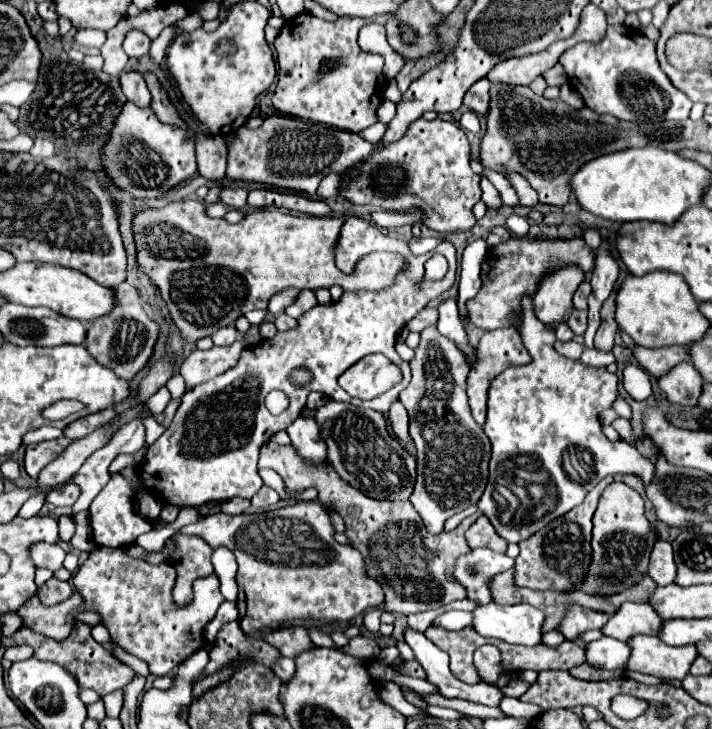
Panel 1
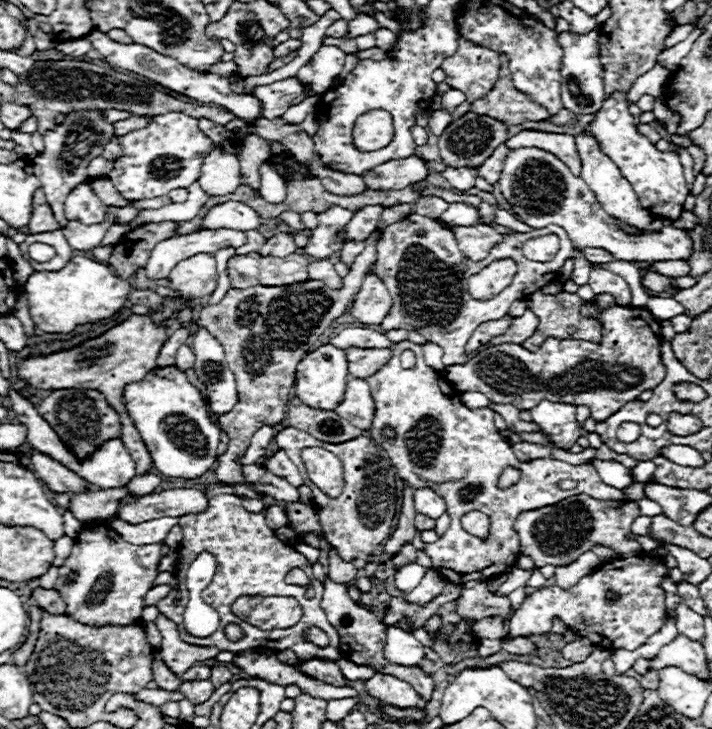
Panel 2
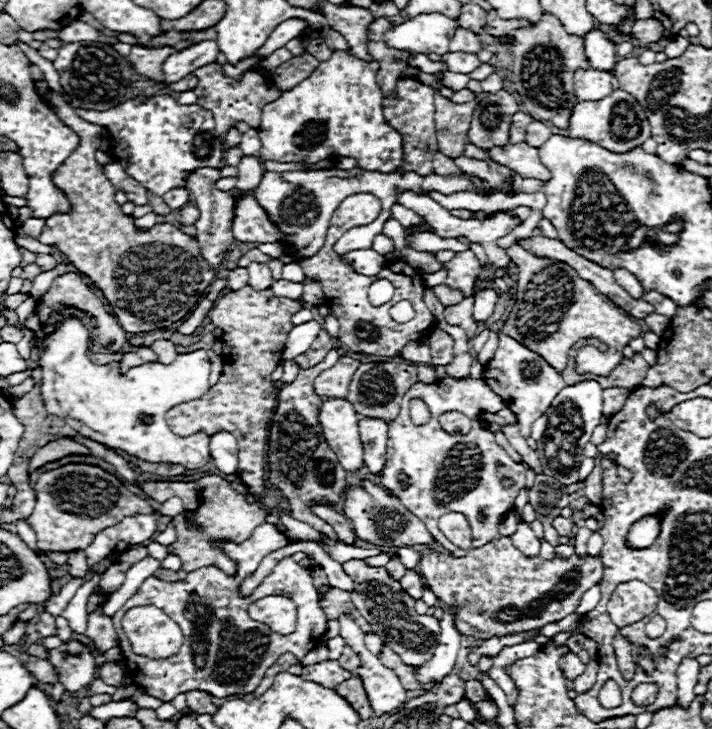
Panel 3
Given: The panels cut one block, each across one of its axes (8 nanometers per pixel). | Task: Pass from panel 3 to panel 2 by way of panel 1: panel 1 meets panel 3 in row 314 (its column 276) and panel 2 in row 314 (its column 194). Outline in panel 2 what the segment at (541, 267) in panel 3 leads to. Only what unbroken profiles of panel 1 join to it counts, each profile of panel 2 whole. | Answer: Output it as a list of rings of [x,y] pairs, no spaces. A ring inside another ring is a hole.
[[[526,310],[522,316],[512,320],[512,326],[498,338],[494,338],[490,344],[504,344],[504,342],[512,342],[512,344],[522,344],[524,340],[528,340],[528,336],[532,336],[538,328],[538,318],[532,310]]]

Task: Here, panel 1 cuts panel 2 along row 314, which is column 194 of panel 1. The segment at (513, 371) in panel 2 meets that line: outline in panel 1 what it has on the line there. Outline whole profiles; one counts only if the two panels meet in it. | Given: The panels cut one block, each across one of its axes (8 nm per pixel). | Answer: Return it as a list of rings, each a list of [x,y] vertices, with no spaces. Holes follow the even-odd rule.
[[[94,548],[72,578],[76,590],[84,598],[86,612],[96,612],[108,628],[112,642],[128,654],[144,660],[152,676],[166,676],[174,666],[182,664],[190,654],[202,650],[204,626],[214,618],[218,606],[224,602],[220,582],[215,573],[193,584],[194,602],[178,608],[172,600],[176,570],[162,564],[148,564],[130,558],[124,550]]]

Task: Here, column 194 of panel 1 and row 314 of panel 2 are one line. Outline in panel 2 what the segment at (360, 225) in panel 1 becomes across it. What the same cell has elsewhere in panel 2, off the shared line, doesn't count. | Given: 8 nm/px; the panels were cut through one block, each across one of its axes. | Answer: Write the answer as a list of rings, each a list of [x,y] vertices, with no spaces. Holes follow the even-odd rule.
[[[410,214],[408,218],[384,228],[380,234],[380,240],[376,242],[376,262],[368,268],[368,274],[378,276],[384,282],[388,294],[392,296],[392,308],[384,316],[380,328],[384,332],[400,330],[400,328],[420,332],[426,340],[438,344],[444,350],[442,362],[446,366],[468,362],[468,354],[464,352],[464,346],[466,346],[468,338],[472,336],[472,332],[476,330],[476,326],[480,326],[482,322],[506,316],[512,302],[524,300],[524,296],[528,296],[534,290],[540,290],[544,284],[556,280],[560,266],[574,252],[570,240],[562,228],[546,226],[540,230],[532,230],[528,234],[514,232],[510,236],[504,236],[502,244],[498,244],[496,250],[492,250],[492,254],[486,260],[472,262],[458,248],[454,248],[454,234],[448,226],[444,226],[442,222],[430,226],[430,222],[438,222],[438,220]],[[542,234],[558,234],[560,250],[556,252],[552,262],[528,262],[528,258],[524,258],[524,254],[522,254],[522,246],[526,240],[530,240],[534,236],[542,236]],[[506,256],[512,256],[512,260],[518,266],[518,272],[516,272],[512,284],[508,286],[508,290],[502,290],[490,302],[474,300],[466,292],[468,290],[466,280],[472,274],[476,274],[478,270],[492,264],[494,260],[500,260]]]

